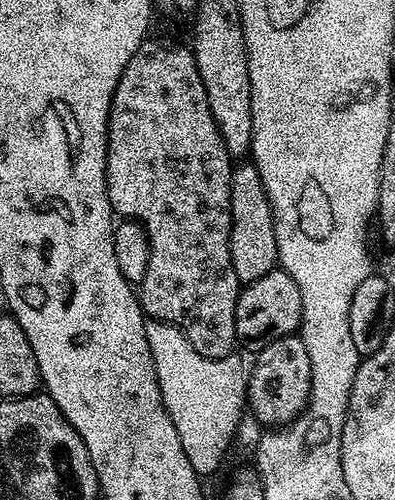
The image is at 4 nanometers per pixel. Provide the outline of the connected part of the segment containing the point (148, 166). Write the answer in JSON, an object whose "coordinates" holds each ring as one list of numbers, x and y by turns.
{"coordinates":[[147,37,132,53,132,61,124,69,120,81,116,85,116,93,112,97,110,116,106,126,106,188,110,205,115,216,126,221,137,221,142,224,148,237,150,256,148,257,148,273,144,273,138,291,138,302,142,304,143,315,150,319,159,319,162,323,171,323,179,327,192,341,192,349,209,359,223,359,235,350,234,343,238,339,236,333,236,301,240,284,236,277,236,269,232,269,232,253,230,252,230,230,232,229,232,213,230,212,230,173,232,157,224,145,218,132,216,117,212,117,212,109,208,109,208,93,204,93,204,81,200,81,200,73,196,69,196,57,189,46,181,47,178,43,165,43,162,39]]}

